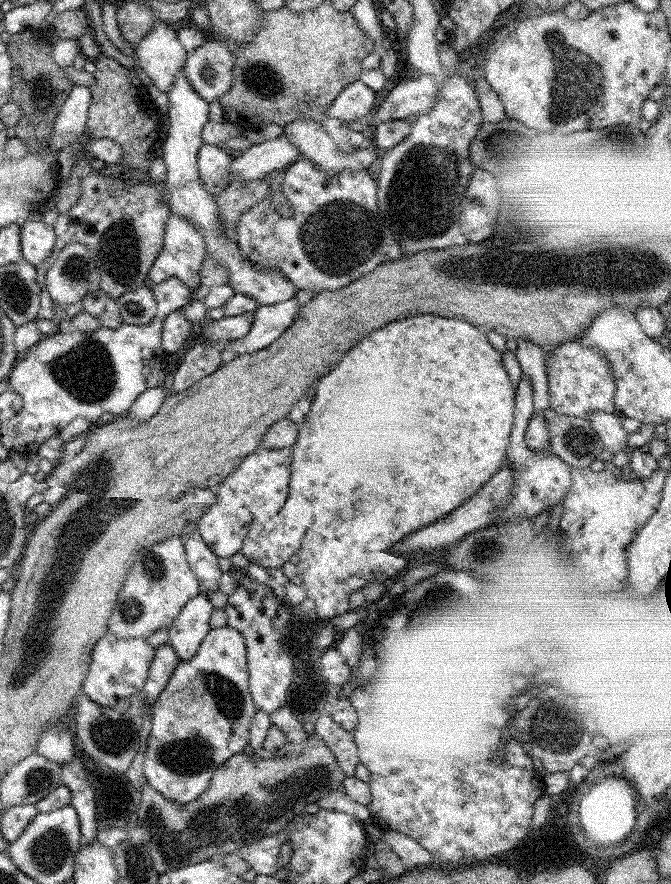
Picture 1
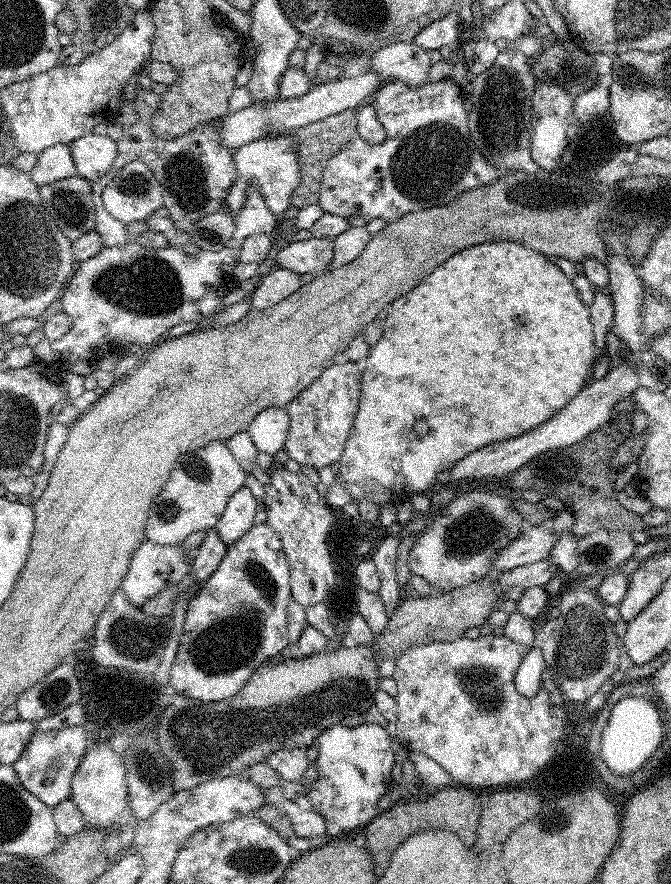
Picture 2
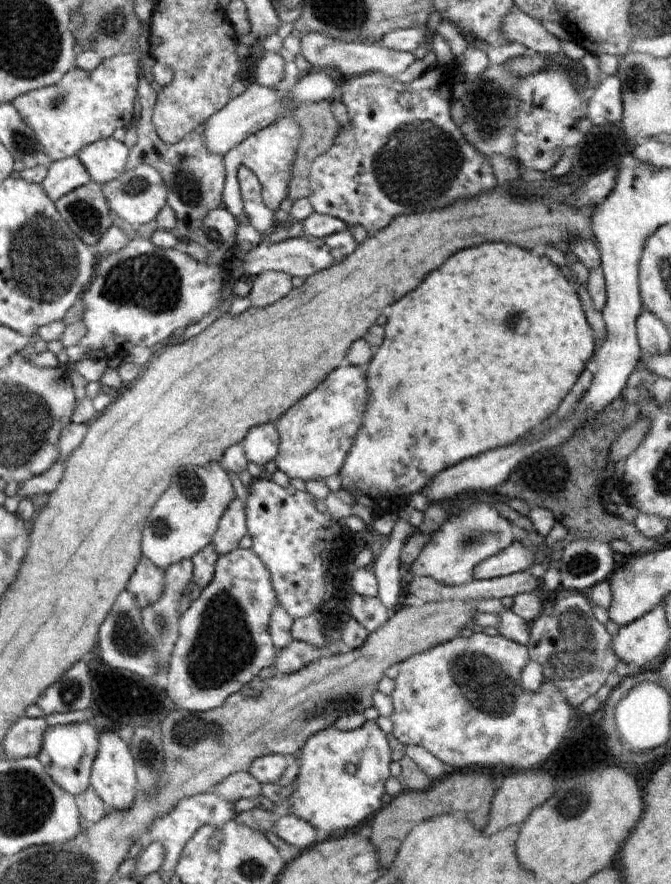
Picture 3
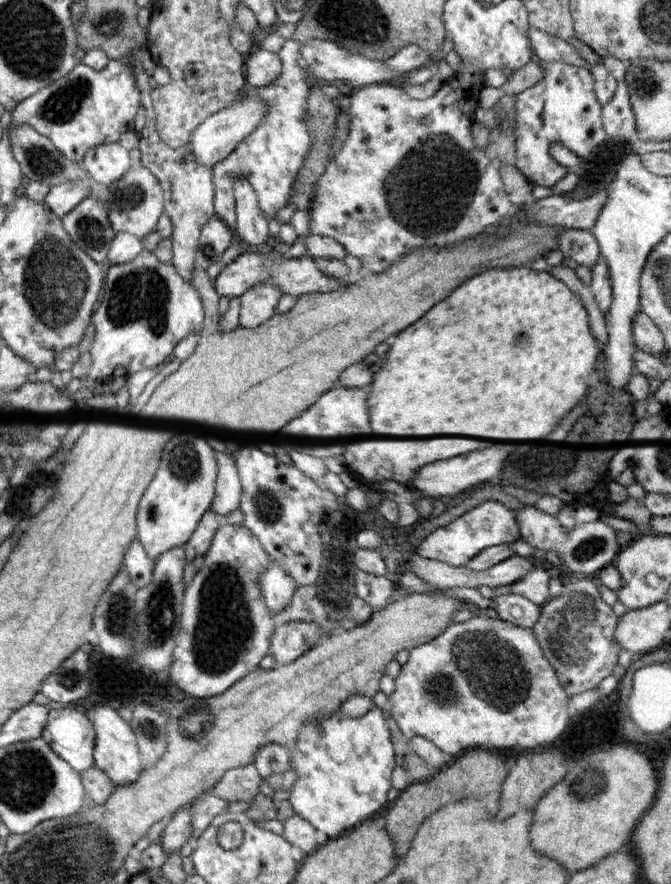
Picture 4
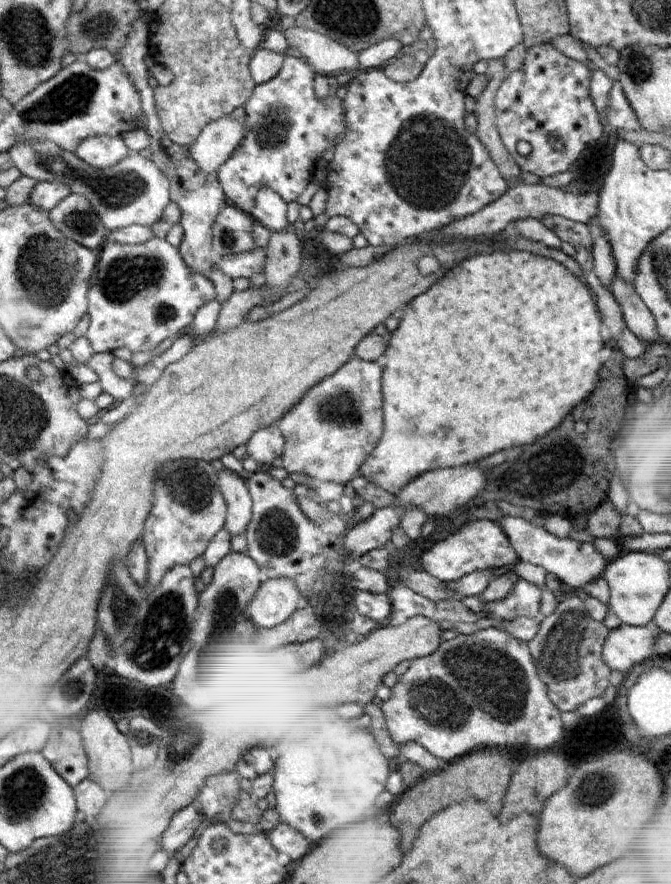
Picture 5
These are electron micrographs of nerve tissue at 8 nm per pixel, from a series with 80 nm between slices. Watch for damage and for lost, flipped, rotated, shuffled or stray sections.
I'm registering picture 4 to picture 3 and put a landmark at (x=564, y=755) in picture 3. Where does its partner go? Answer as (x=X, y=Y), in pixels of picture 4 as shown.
(x=569, y=742)

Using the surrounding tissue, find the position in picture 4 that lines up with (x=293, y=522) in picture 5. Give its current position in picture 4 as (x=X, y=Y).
(x=285, y=494)

